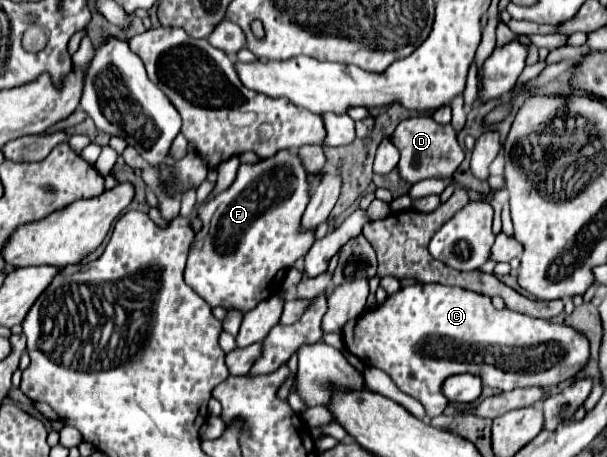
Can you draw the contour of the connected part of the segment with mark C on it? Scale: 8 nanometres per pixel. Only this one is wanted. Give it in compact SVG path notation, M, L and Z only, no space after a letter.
M413 284L387 296L381 306L375 306L345 324L343 342L365 366L387 372L401 392L419 400L425 406L425 420L443 414L447 408L447 398L441 386L449 376L469 372L481 376L485 386L507 392L525 386L555 386L571 380L589 360L587 338L569 330L569 326L537 320L509 308L495 310L491 298L485 294L439 284Z

